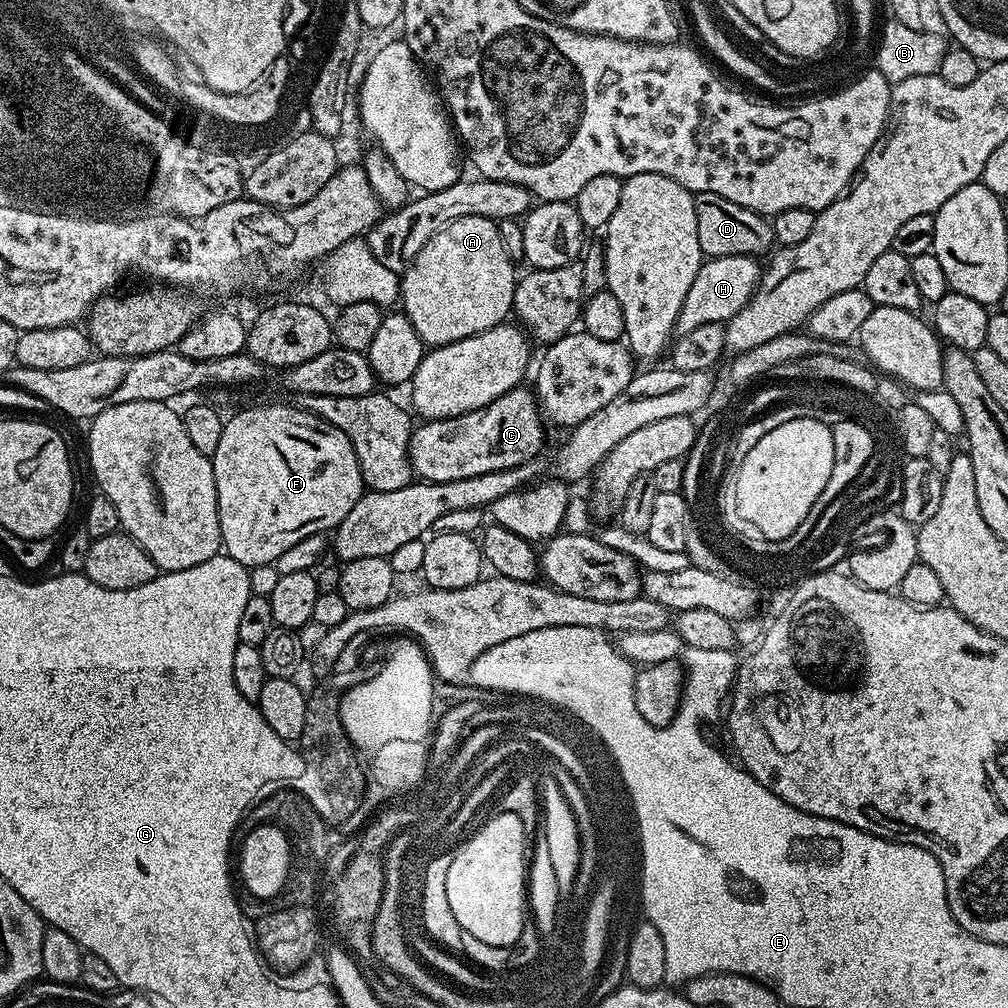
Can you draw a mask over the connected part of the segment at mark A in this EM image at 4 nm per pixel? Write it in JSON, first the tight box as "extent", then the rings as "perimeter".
{"extent":[399,216,518,348],"perimeter":[[[477,216],[458,218],[438,230],[438,234],[434,234],[434,238],[430,238],[430,242],[418,250],[418,258],[414,258],[412,265],[400,276],[399,303],[423,344],[440,348],[505,323],[512,312],[514,290],[518,283],[518,271],[512,265],[512,260],[506,246],[502,246],[500,225],[495,220]]]}

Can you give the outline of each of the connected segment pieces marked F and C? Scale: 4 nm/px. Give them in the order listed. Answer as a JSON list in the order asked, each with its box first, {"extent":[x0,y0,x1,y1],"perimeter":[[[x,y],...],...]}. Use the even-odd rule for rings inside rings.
[{"extent":[210,404,366,570],"perimeter":[[[260,404],[257,408],[244,408],[241,412],[234,413],[232,417],[229,415],[224,422],[222,439],[218,441],[218,450],[214,450],[214,454],[210,459],[214,470],[216,497],[218,498],[220,543],[223,551],[230,558],[234,558],[249,570],[260,568],[263,564],[272,566],[278,556],[285,553],[296,542],[300,542],[310,535],[324,534],[329,530],[336,529],[342,520],[346,518],[346,514],[353,510],[354,504],[358,502],[360,496],[366,491],[366,485],[358,466],[358,458],[354,454],[354,446],[350,442],[348,435],[342,430],[338,430],[338,426],[326,422],[323,416],[316,416],[299,406],[291,408],[288,404]]]},{"extent":[408,387,546,482],"perimeter":[[[527,387],[511,388],[484,408],[453,420],[426,420],[412,429],[408,457],[421,481],[450,482],[491,471],[508,470],[541,455],[546,421],[539,403]]]}]

